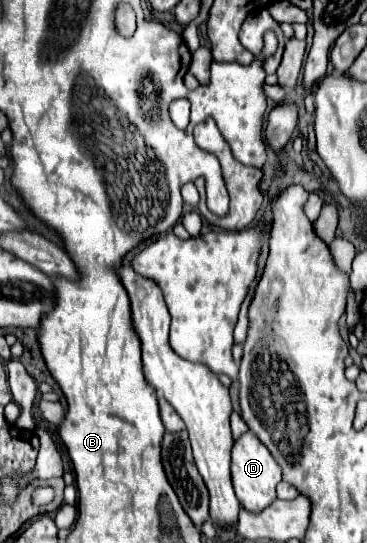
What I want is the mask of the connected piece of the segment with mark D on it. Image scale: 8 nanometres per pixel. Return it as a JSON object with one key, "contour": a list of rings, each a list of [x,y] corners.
{"contour":[[[247,430],[237,440],[233,440],[231,480],[233,480],[233,488],[241,506],[251,512],[261,512],[261,508],[267,508],[277,498],[275,486],[281,482],[281,468],[275,462],[275,458],[269,454],[265,444],[251,430]]]}

